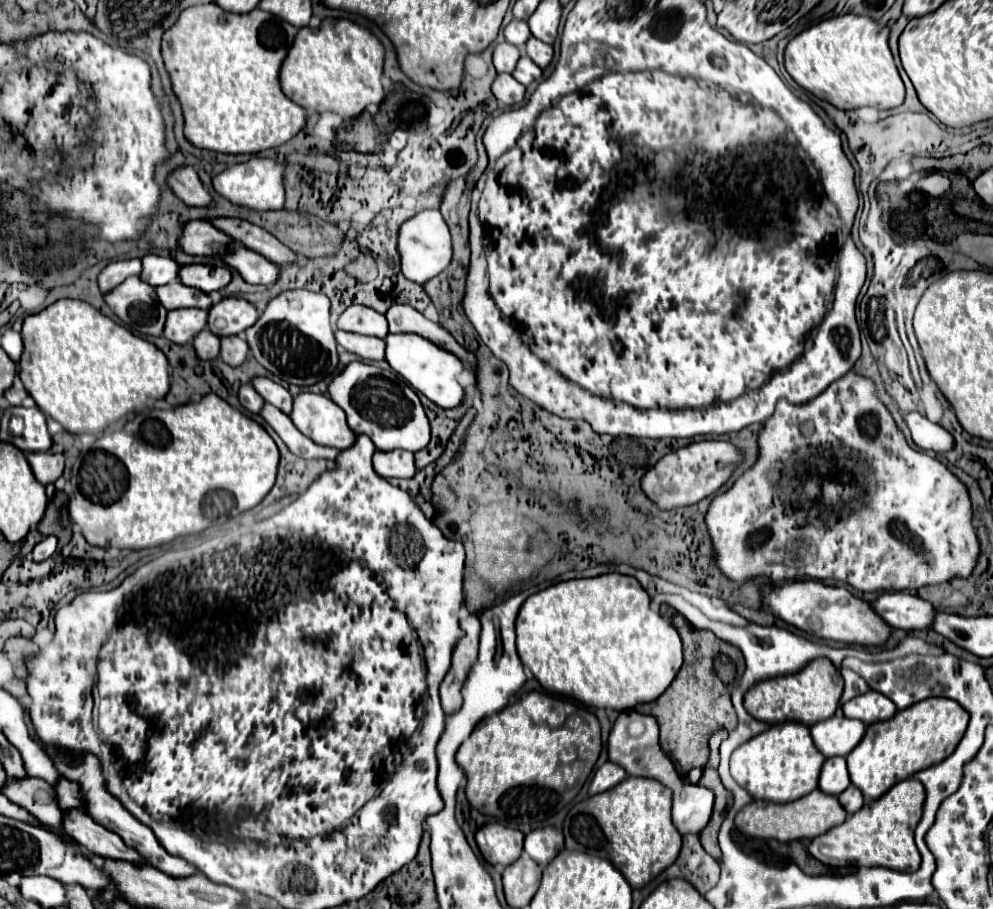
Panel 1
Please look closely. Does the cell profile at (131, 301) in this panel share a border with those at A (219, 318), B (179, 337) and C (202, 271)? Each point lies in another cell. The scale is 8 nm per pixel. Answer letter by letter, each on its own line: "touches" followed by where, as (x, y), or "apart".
A: apart
B: touches (165, 322)
C: apart

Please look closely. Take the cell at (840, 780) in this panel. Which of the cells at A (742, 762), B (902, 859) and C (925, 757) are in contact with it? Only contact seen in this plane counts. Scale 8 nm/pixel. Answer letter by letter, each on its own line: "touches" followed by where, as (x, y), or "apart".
A: touches (820, 772)
B: apart
C: touches (848, 770)

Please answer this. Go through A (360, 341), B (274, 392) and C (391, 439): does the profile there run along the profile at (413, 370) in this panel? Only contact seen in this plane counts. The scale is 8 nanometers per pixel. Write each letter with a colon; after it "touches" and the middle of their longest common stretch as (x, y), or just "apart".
A: touches (384, 349)
B: apart
C: touches (405, 380)

